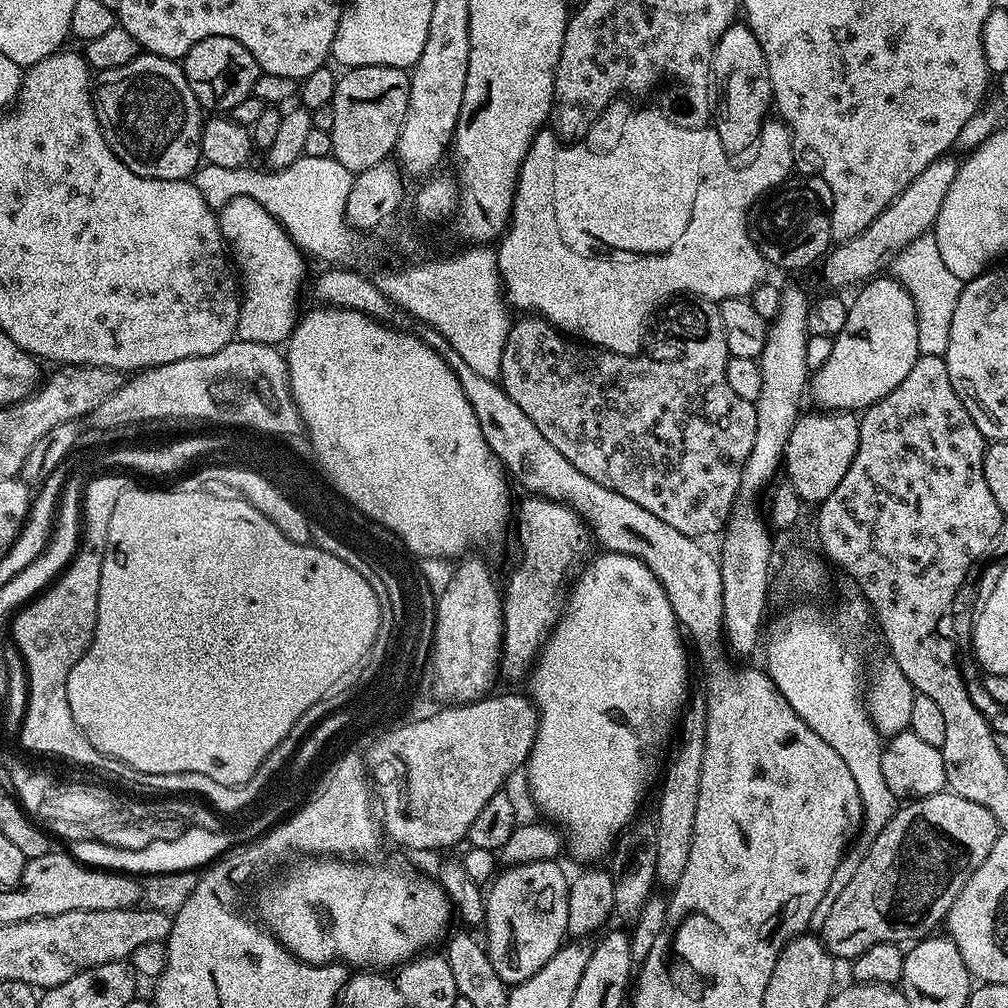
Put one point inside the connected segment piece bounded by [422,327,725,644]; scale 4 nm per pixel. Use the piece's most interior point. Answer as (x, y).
(691, 577)

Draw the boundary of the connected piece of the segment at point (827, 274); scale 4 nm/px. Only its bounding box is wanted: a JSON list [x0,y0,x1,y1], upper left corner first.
[822,158,958,290]

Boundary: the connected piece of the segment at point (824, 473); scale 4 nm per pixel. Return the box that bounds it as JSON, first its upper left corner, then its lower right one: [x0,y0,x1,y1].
[786,410,860,506]

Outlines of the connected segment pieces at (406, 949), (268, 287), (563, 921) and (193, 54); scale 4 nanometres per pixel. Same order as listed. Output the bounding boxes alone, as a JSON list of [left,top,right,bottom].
[[260,858,454,970],[218,196,305,345],[486,860,570,986],[182,36,262,114]]

